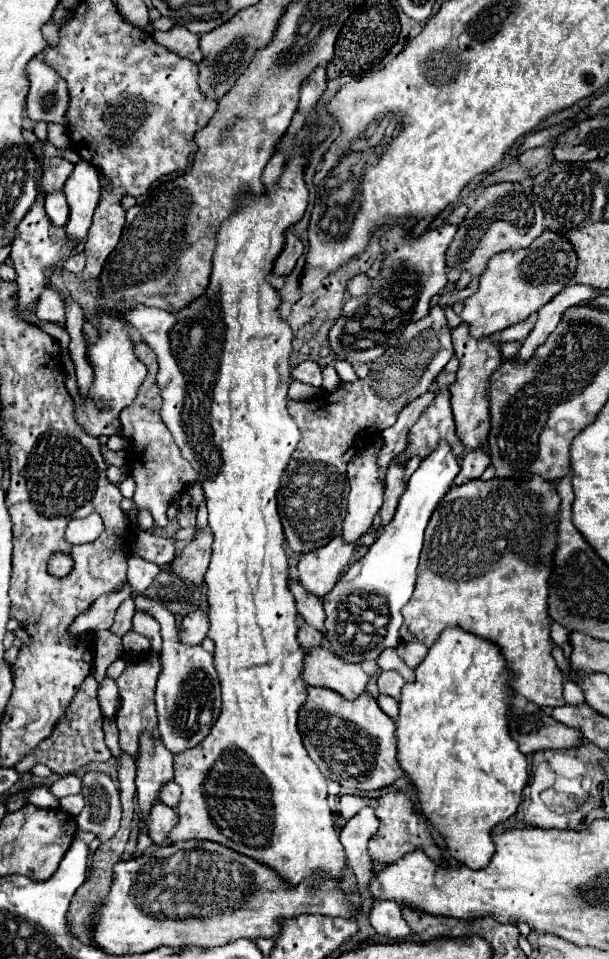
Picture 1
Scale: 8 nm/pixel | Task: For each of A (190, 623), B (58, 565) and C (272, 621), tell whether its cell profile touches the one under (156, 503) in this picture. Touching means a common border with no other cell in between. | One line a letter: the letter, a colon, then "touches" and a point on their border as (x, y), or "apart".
A: apart
B: apart
C: touches (160, 412)

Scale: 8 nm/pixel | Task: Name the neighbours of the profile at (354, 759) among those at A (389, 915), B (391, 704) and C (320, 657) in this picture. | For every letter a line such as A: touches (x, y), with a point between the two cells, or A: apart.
A: apart
B: touches (384, 711)
C: touches (336, 692)

